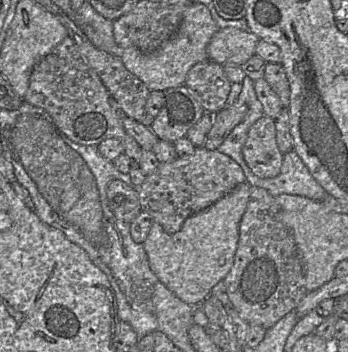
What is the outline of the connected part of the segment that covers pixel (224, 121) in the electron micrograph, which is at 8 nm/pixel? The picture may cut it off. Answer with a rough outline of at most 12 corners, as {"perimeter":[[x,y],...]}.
{"perimeter":[[234,102],[214,115],[203,147],[216,150],[248,112]]}

